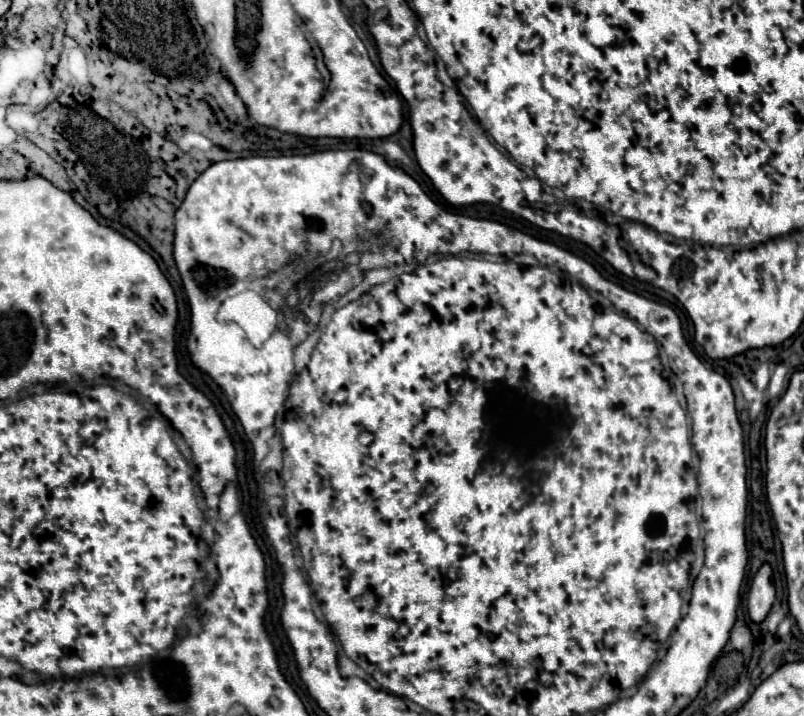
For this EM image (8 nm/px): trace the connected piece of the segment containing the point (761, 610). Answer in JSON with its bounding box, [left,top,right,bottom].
[747,564,775,622]

